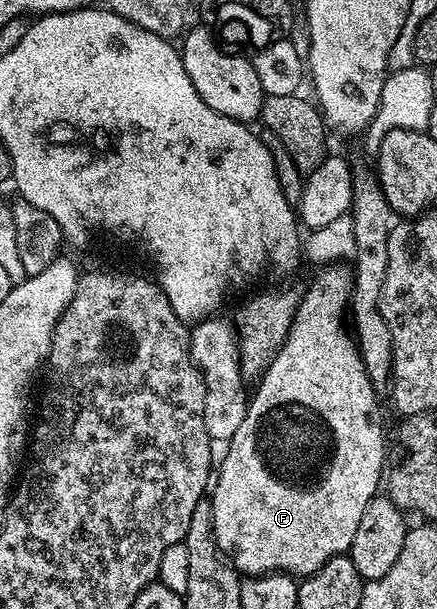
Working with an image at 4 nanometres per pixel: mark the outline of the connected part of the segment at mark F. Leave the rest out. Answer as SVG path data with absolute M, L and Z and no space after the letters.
M329 264L322 270L325 271L306 288L305 294L303 290L300 295L287 340L256 383L256 386L258 385L257 391L254 394L252 391L251 397L248 399L243 424L239 424L235 436L227 444L226 450L229 451L226 452L222 462L220 459L219 469L216 471L215 481L211 486L213 535L217 545L221 547L222 551L227 552L232 561L233 569L245 576L260 576L278 572L294 576L314 574L320 566L327 564L327 560L331 560L336 554L345 554L348 551L351 540L355 540L355 531L359 529L359 520L363 520L363 512L367 512L367 504L379 494L379 485L385 466L385 463L383 464L385 460L385 434L381 431L381 418L377 415L379 394L374 389L372 380L368 378L358 343L347 325L347 311L350 309L354 275L351 273L350 267L345 264Z

